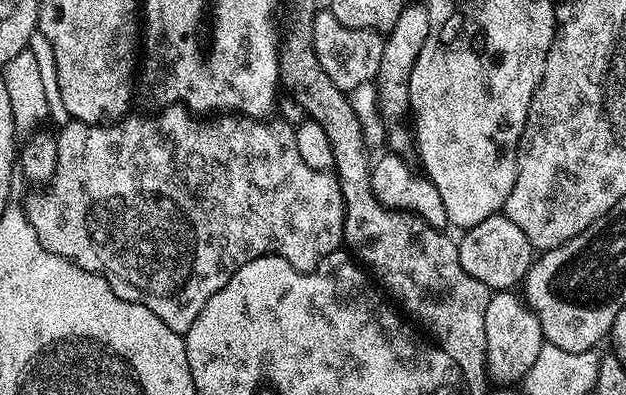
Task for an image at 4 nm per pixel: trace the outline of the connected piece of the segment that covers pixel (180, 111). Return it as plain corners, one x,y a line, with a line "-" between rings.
181,103
167,105
161,111
163,113
154,113
151,117
126,115
113,123
96,125
70,119
57,130
56,171
43,188
47,189
43,193
32,194
26,205
24,204
26,219
36,231
45,249
61,257
67,257
81,269
101,273
112,287
112,291
120,295
120,299
128,299
148,307
152,315
168,323
172,331
183,335
190,330
192,323
196,323
196,315
204,311
204,303
208,303
208,299
212,299
212,295
216,295
216,291
220,291
220,287
224,287
224,283
228,283
228,279
232,279
232,275
240,267
244,267
244,263
252,263
252,259
261,257
282,257
293,269
313,271
329,253
339,252
343,244
345,207
340,183
333,172
316,171
300,159
293,124
241,115
214,115
209,119
199,119

